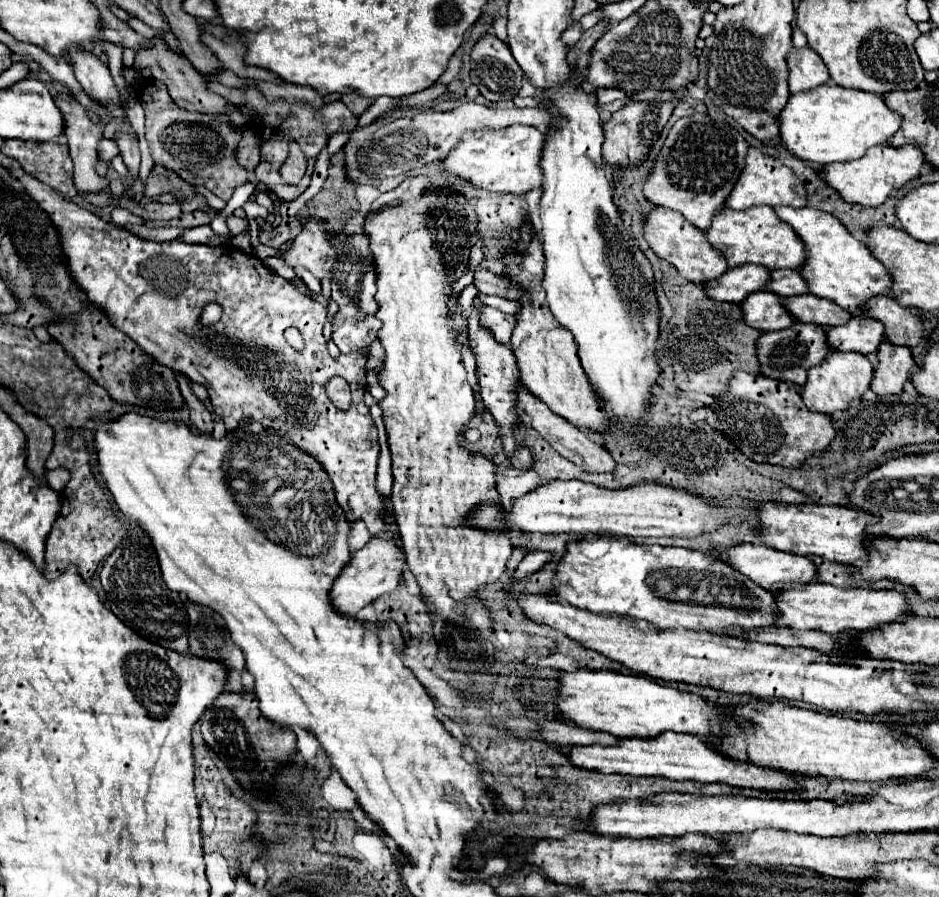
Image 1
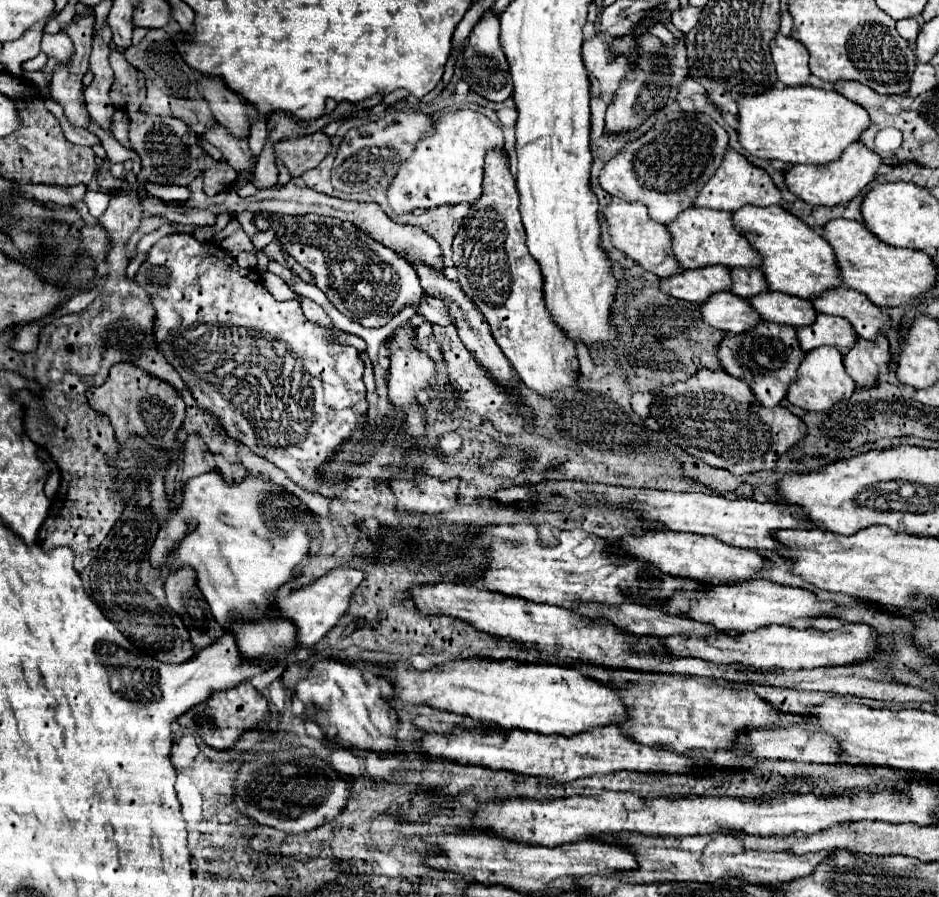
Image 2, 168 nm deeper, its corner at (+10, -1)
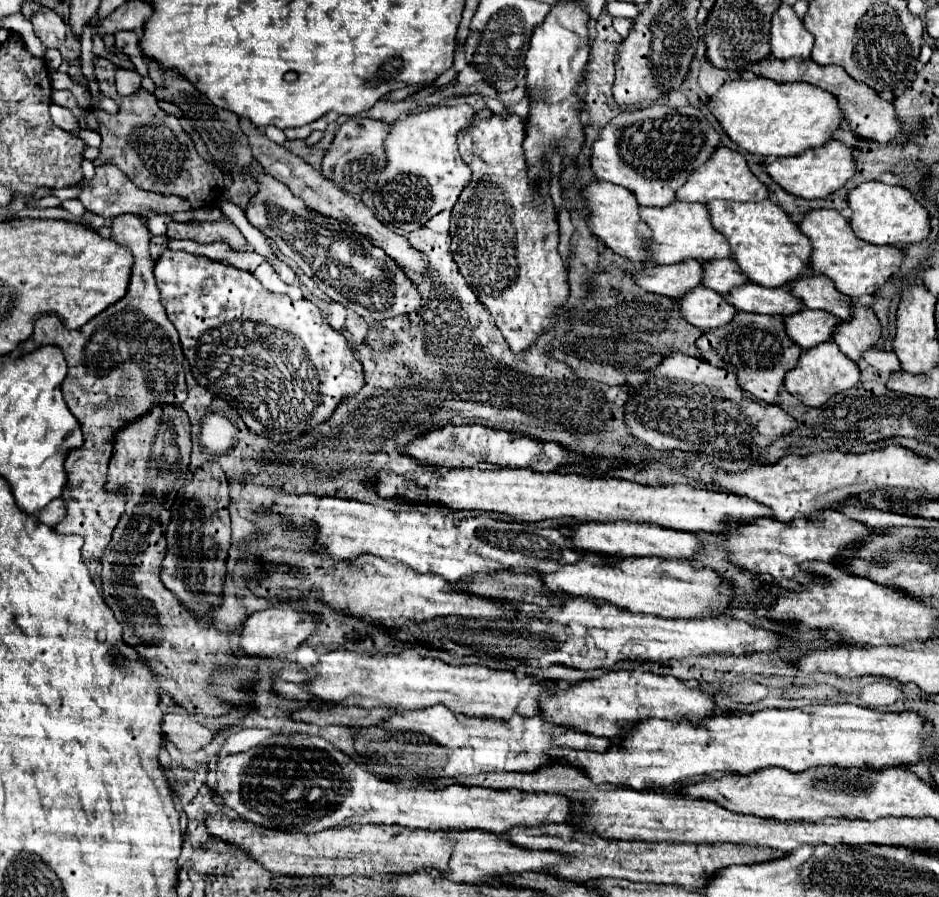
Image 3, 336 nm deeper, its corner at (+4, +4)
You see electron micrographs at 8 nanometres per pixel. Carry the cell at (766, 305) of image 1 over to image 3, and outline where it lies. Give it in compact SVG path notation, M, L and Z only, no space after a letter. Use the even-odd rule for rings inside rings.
M699 285L679 299L679 313L693 327L707 331L707 329L723 327L733 319L737 311L735 307L725 303L725 299L719 293Z

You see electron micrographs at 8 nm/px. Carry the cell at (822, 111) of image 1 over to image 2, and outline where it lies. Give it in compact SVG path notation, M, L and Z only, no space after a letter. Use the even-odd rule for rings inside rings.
M815 86L773 88L739 100L739 140L745 150L765 160L789 164L829 164L869 128L869 114L835 90Z

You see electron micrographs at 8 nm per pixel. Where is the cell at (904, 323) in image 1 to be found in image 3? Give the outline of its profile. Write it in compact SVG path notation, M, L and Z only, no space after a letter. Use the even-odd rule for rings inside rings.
M805 275L787 283L793 295L803 299L803 305L809 309L821 309L835 315L841 321L851 319L851 299L839 293L829 277L823 275Z

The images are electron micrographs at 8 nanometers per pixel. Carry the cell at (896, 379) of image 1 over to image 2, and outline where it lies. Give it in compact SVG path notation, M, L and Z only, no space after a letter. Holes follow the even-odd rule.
M877 336L877 340L859 338L843 360L847 374L857 386L873 386L879 382L881 374L889 372L889 340L885 336Z

